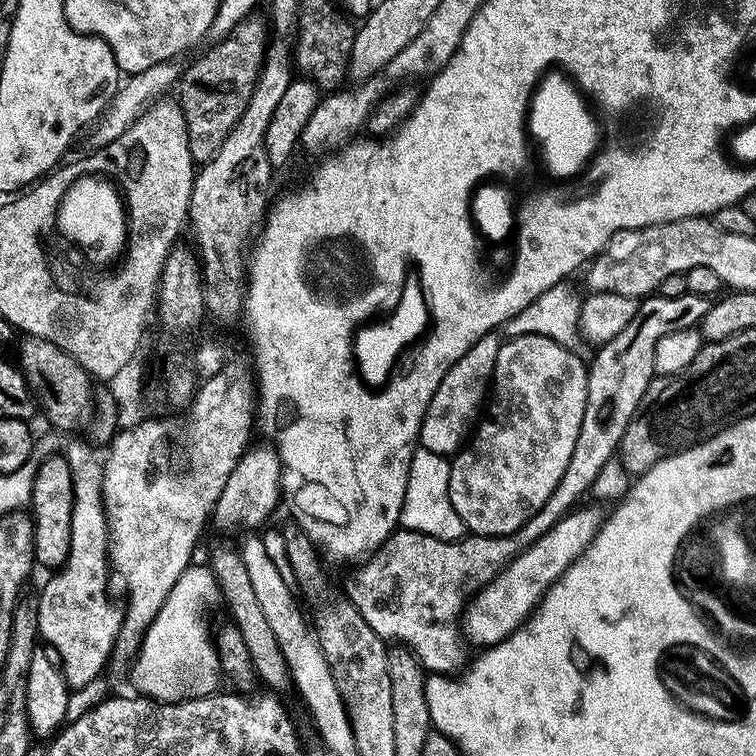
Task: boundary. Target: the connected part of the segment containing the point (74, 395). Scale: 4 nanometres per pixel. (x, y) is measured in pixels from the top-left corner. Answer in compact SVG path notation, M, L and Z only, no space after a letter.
M27 335L20 346L18 366L33 391L33 397L39 404L55 431L64 433L80 429L92 419L95 411L95 389L90 373L83 368L70 353L58 348L49 340Z

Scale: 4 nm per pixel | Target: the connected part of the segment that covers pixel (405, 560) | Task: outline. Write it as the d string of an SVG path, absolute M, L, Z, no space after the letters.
M687 292L677 296L677 298L666 298L659 294L652 294L645 297L638 305L640 305L638 310L635 309L626 328L618 332L607 343L601 345L591 357L588 364L586 414L583 415L582 430L579 431L578 442L574 444L574 454L570 454L566 474L562 474L554 494L545 502L542 510L534 513L524 523L521 531L510 536L468 534L461 540L439 540L436 537L427 536L426 533L397 530L393 532L392 537L385 544L371 553L361 563L365 564L357 570L356 577L352 580L351 604L360 609L360 613L366 618L366 622L370 626L370 630L374 630L374 634L381 636L385 642L397 640L394 642L412 652L420 661L422 668L429 673L456 674L469 663L469 645L462 635L461 624L468 601L477 592L482 591L503 568L507 568L515 556L527 550L535 540L540 540L562 517L573 511L583 501L580 499L584 495L588 496L591 493L592 484L598 478L598 474L601 474L602 468L619 453L622 438L642 402L642 394L646 394L650 382L657 377L655 368L656 344L666 334L699 325L712 304L705 296Z

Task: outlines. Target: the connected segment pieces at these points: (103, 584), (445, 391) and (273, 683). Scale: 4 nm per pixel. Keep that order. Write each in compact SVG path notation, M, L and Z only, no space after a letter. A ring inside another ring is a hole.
M83 439L76 440L62 454L68 459L70 474L74 482L74 514L72 515L70 554L64 567L53 571L52 576L44 584L44 589L38 592L38 636L41 641L60 661L64 669L64 677L69 689L77 689L94 682L102 676L103 668L113 659L112 648L115 646L116 636L123 624L125 609L120 608L108 597L108 576L110 578L109 563L109 529L108 514L104 509L103 472L105 449Z
M488 332L482 338L478 338L478 342L472 344L471 350L466 354L462 354L462 358L458 358L458 362L454 362L452 367L448 369L448 375L444 377L444 381L440 384L440 389L432 395L432 400L428 404L426 411L424 411L424 418L425 421L431 422L431 420L448 420L453 415L452 424L456 428L438 429L432 436L432 442L430 442L433 449L447 450L446 448L452 447L452 449L455 449L465 443L466 435L464 436L463 430L460 429L468 424L468 408L464 403L467 400L478 399L483 392L485 395L486 385L492 379L492 368L496 365L501 343L501 337L496 332ZM456 403L460 403L457 408L452 405Z
M228 546L216 547L208 561L212 573L215 574L217 587L221 597L225 598L229 610L232 612L232 622L239 626L239 633L242 634L242 640L246 642L246 648L250 652L252 665L255 666L257 679L264 681L274 692L282 692L286 686L289 687L289 670L287 662L281 652L281 648L274 636L274 632L265 619L265 615L260 607L256 593L252 587L250 575L241 553L234 547Z

